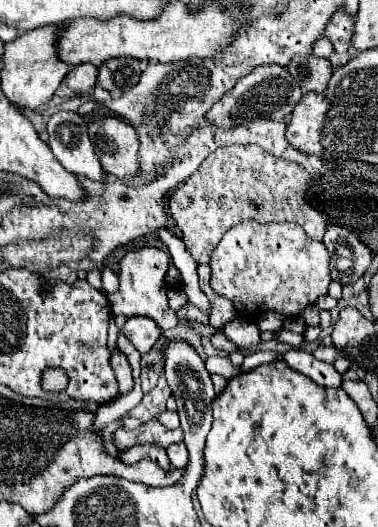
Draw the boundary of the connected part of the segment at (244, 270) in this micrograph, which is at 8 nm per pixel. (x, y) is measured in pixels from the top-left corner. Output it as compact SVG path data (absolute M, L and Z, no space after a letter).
M243 221L223 235L211 259L211 287L231 299L243 319L271 309L287 317L299 315L307 305L327 295L329 283L329 253L325 245L311 239L295 223L261 225Z

